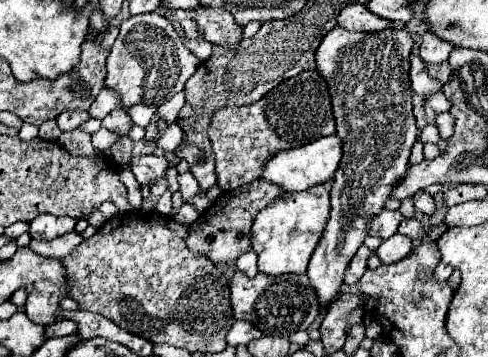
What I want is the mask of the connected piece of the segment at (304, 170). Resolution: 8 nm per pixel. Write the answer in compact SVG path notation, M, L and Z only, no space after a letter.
M332 134L332 136L326 136L322 140L314 140L310 144L272 154L262 166L262 178L268 180L270 184L280 186L286 192L302 192L314 184L328 182L338 168L340 156L342 156L342 146L338 142L338 136Z

